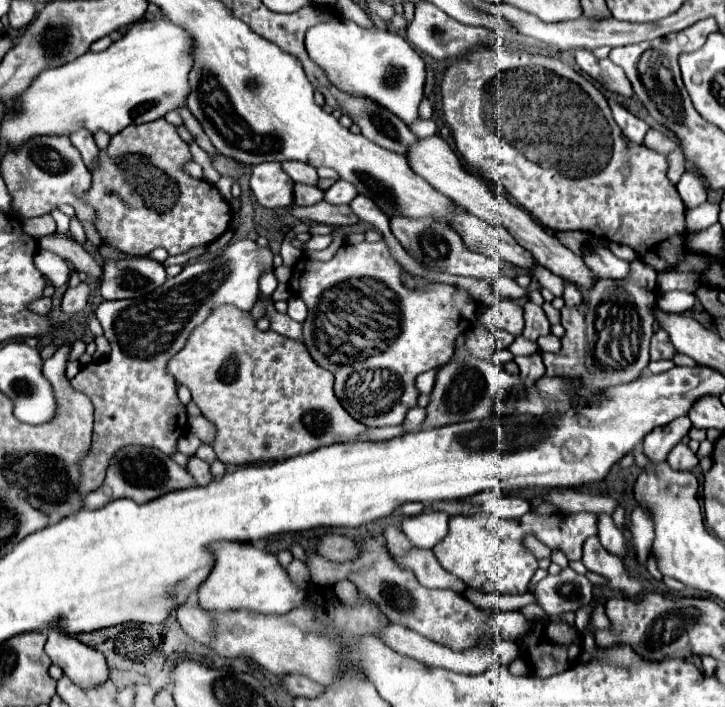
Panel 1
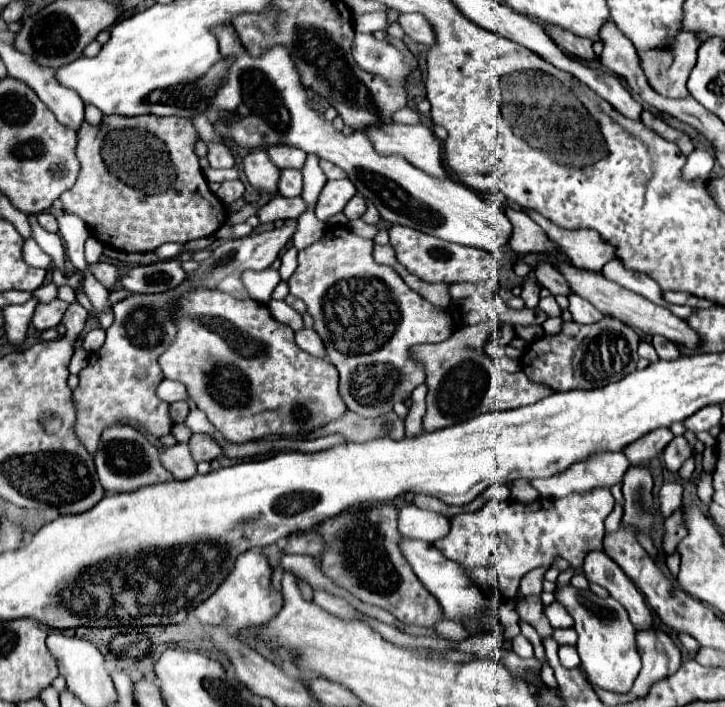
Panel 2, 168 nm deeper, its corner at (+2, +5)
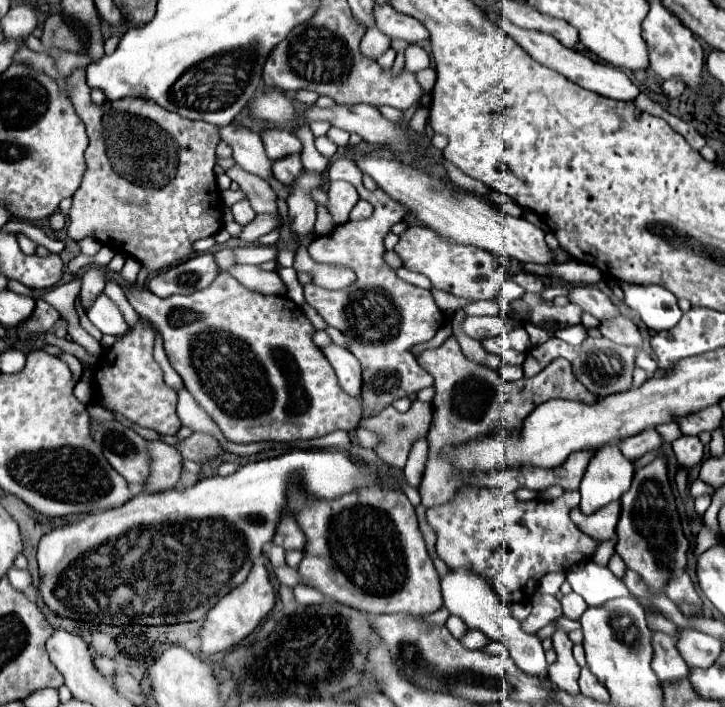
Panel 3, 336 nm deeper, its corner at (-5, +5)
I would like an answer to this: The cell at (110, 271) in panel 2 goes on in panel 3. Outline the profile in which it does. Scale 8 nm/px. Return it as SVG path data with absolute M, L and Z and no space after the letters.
M219 273L207 289L195 291L193 295L171 295L161 299L151 291L139 291L129 283L121 283L121 289L139 317L151 321L161 333L171 367L181 375L185 389L219 425L225 439L233 443L295 441L323 437L337 429L357 429L361 403L341 389L331 363L311 341L315 331L313 325L291 299L255 295L227 273Z

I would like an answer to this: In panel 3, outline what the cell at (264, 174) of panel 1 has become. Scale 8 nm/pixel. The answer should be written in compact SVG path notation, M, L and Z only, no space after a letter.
M233 125L221 127L219 131L221 131L221 139L231 145L233 159L237 165L241 165L245 171L253 175L259 175L265 181L271 177L273 161L267 157L265 145L255 131L243 127L235 129Z

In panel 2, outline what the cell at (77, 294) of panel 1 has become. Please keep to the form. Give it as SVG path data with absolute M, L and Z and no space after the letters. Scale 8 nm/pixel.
M54 299L50 303L38 303L36 311L34 311L34 317L32 317L32 325L38 331L52 329L62 321L62 315L64 315L66 309L68 309L68 303L64 303L60 299Z

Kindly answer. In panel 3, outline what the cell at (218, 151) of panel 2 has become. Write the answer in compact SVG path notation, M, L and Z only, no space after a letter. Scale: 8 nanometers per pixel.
M233 165L231 169L225 171L233 181L239 183L241 191L245 191L249 195L249 203L256 214L277 213L277 205L275 205L275 191L271 189L271 185L263 179L259 179L257 175L243 171L243 167Z

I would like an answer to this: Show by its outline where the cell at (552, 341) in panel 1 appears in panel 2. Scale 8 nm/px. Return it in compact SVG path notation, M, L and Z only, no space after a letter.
M516 325L514 331L516 331L516 335L520 339L524 339L528 343L534 341L534 339L538 339L538 337L542 337L542 327L536 327L536 325Z

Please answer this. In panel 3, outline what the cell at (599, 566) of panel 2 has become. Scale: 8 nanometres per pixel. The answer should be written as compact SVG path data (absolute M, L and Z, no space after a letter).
M653 631L651 633L651 645L653 645L653 659L651 659L651 669L661 681L679 681L687 679L689 667L681 659L677 651L677 639L663 633L663 631Z

